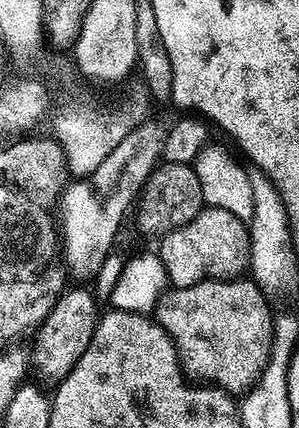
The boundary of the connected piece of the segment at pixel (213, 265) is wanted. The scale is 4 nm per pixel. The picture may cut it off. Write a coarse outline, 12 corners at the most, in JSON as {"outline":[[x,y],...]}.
{"outline":[[206,207],[163,234],[169,282],[234,279],[250,265],[245,221]]}

